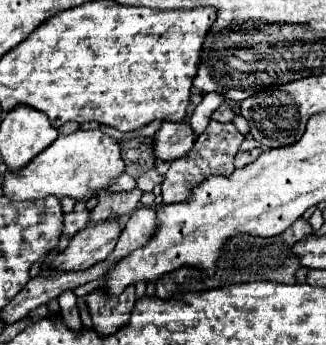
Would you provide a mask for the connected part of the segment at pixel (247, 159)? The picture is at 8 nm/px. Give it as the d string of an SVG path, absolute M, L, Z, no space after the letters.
M253 148L249 152L237 152L237 156L235 156L235 168L243 168L243 166L251 164L259 154L261 154L261 148Z

